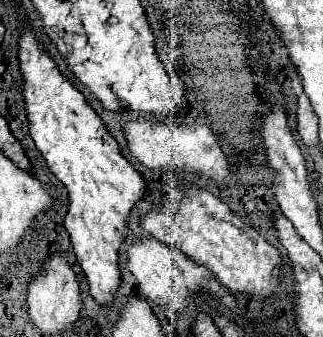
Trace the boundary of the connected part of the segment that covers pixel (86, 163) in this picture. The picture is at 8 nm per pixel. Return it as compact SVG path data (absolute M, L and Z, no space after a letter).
M25 26L25 34L19 40L19 62L25 78L23 94L31 138L47 160L49 170L69 190L69 212L63 224L71 236L77 260L85 276L89 276L91 296L101 306L113 306L113 298L123 284L119 248L131 234L127 222L133 210L149 194L147 182L121 154L117 140L87 104L85 96L57 70L29 26Z

